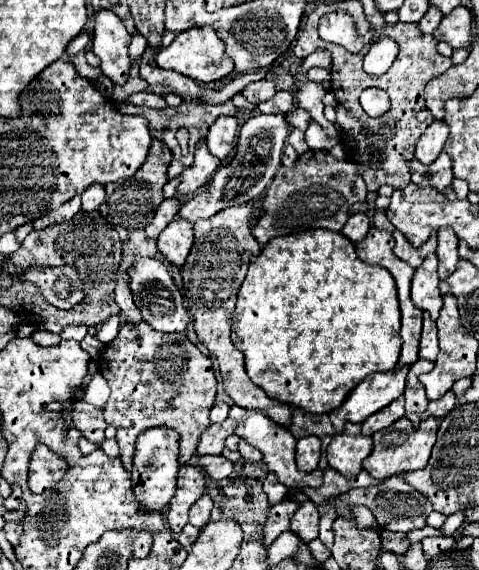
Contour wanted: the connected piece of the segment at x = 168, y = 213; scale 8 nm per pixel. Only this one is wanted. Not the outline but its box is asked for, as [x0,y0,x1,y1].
[144,198,180,240]

